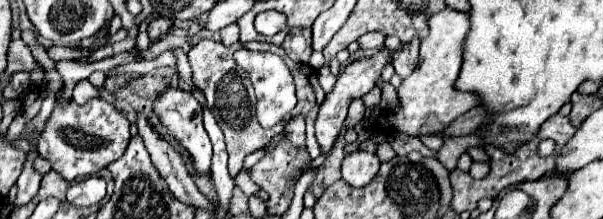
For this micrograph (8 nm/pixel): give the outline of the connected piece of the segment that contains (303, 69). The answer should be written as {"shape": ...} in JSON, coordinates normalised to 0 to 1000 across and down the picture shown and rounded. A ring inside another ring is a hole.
{"shape":[[[416,192],[413,201],[413,228],[430,228],[430,237],[456,237],[459,256],[466,256],[473,274],[473,292],[483,311],[486,347],[489,347],[489,393],[493,393],[493,484],[486,502],[486,521],[502,521],[507,553],[507,676],[512,685],[512,712],[522,731],[532,694],[529,694],[529,667],[522,658],[522,612],[519,612],[519,557],[522,557],[522,530],[526,530],[526,502],[529,502],[529,475],[536,466],[539,447],[539,420],[536,402],[529,393],[526,374],[526,329],[516,320],[512,301],[506,292],[496,292],[496,283],[486,283],[469,219],[463,210],[449,210],[449,201],[439,201],[439,192]]]}

